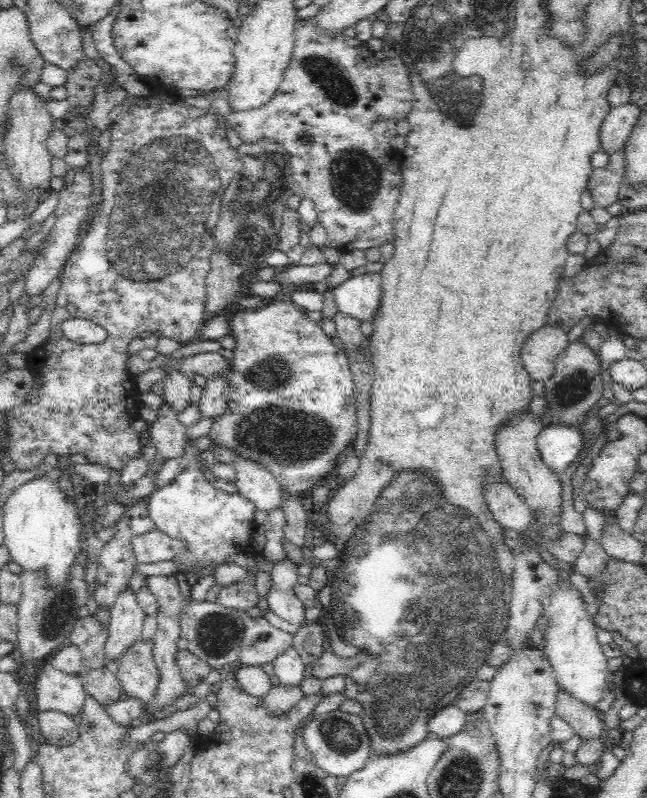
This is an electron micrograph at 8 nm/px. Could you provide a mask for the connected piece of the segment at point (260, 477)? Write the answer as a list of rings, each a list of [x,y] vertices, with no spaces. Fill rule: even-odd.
[[[236,456],[234,468],[233,483],[238,487],[238,494],[250,500],[257,510],[268,513],[282,506],[280,483],[267,468],[250,463],[240,456]]]

